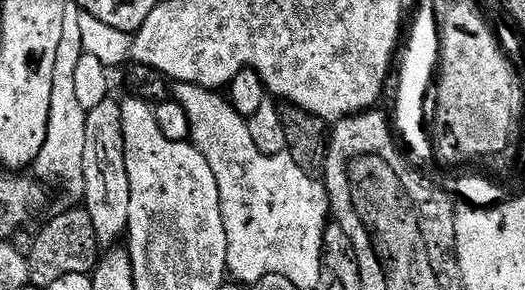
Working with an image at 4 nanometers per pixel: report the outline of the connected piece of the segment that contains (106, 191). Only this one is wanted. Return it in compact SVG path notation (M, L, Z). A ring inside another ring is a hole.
M104 99L86 111L81 156L82 206L89 216L95 241L103 246L113 245L113 241L123 235L127 224L128 178L122 150L121 105L112 100Z

